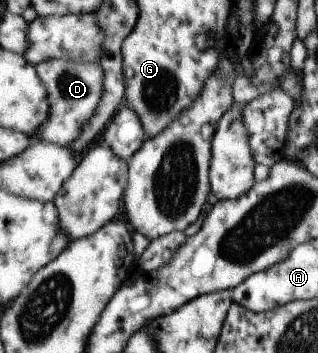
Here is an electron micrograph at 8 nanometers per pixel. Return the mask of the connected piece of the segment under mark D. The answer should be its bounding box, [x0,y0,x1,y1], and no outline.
[31,59,102,148]

